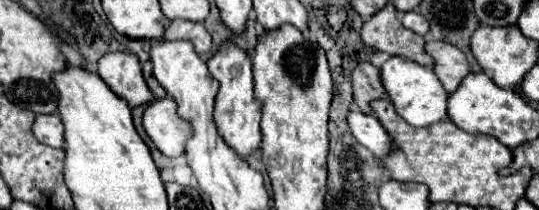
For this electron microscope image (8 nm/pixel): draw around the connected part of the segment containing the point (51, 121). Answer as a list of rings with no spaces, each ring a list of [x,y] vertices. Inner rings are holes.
[[[38,115],[32,131],[40,143],[48,147],[64,147],[64,125],[58,115]]]

